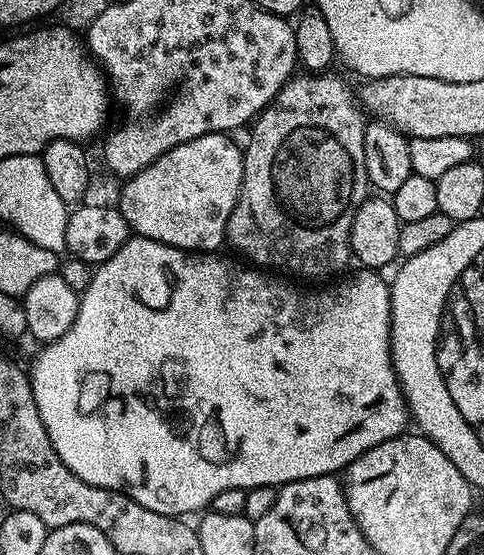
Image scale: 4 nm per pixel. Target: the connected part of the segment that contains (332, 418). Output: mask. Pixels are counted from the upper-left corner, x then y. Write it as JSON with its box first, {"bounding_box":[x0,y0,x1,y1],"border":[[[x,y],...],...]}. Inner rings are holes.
{"bounding_box":[30,235,410,517],"border":[[[135,235],[129,236],[128,242],[122,247],[118,247],[118,251],[114,251],[114,255],[110,255],[110,259],[106,259],[103,265],[95,266],[90,283],[86,286],[84,292],[79,294],[80,310],[74,319],[72,329],[66,331],[66,335],[59,337],[57,341],[41,348],[44,350],[37,355],[36,362],[33,363],[32,369],[30,368],[34,403],[38,403],[38,411],[42,415],[46,431],[50,435],[50,443],[54,447],[54,451],[58,451],[58,459],[62,459],[62,463],[66,463],[66,467],[70,467],[70,471],[74,471],[74,475],[78,475],[78,479],[103,489],[113,489],[119,493],[125,493],[130,499],[142,503],[142,507],[146,507],[150,511],[164,513],[167,517],[176,517],[177,515],[184,515],[180,513],[192,513],[195,509],[201,508],[200,510],[203,510],[205,507],[211,506],[214,495],[218,495],[218,491],[226,491],[227,489],[247,491],[259,485],[279,487],[288,484],[290,481],[301,481],[307,477],[326,477],[339,474],[339,469],[340,472],[347,470],[354,459],[358,459],[366,451],[378,447],[378,443],[386,443],[390,439],[401,436],[407,430],[404,428],[410,425],[408,403],[404,400],[400,378],[397,376],[396,366],[392,362],[392,291],[389,282],[387,280],[383,281],[379,272],[360,271],[356,281],[348,281],[345,285],[336,285],[329,293],[299,293],[296,289],[287,289],[284,285],[275,285],[274,282],[267,281],[263,277],[265,274],[259,268],[239,269],[238,266],[231,265],[230,262],[223,261],[222,258],[216,256],[220,255],[200,256],[187,249],[179,249],[178,247],[170,247],[166,243],[158,243],[154,239],[146,239]]]}

